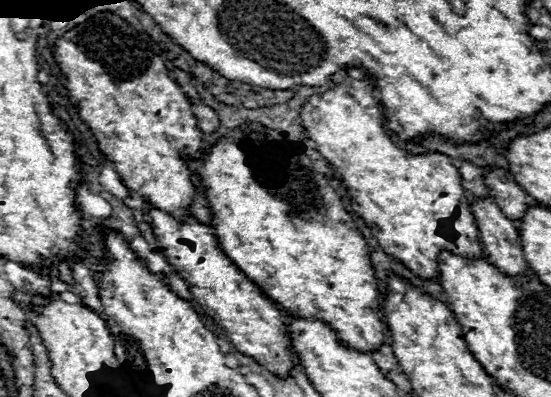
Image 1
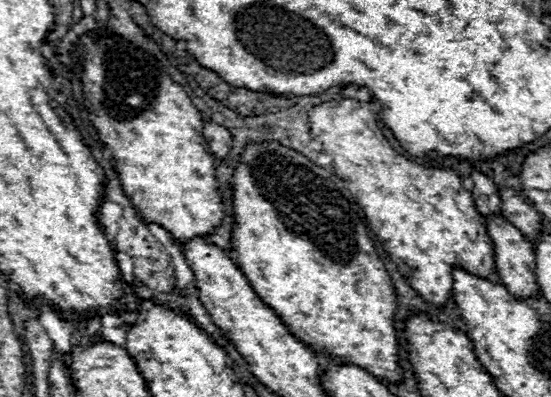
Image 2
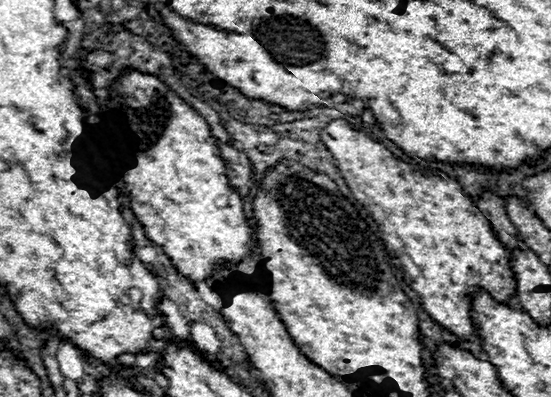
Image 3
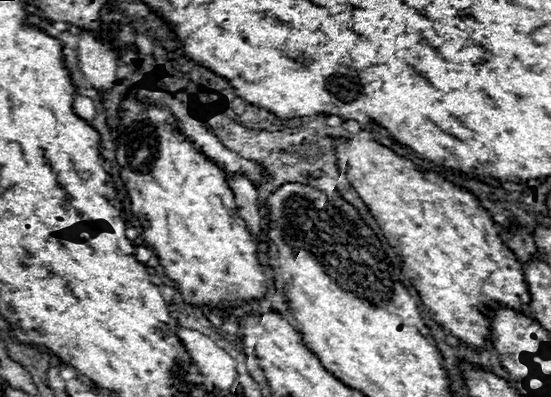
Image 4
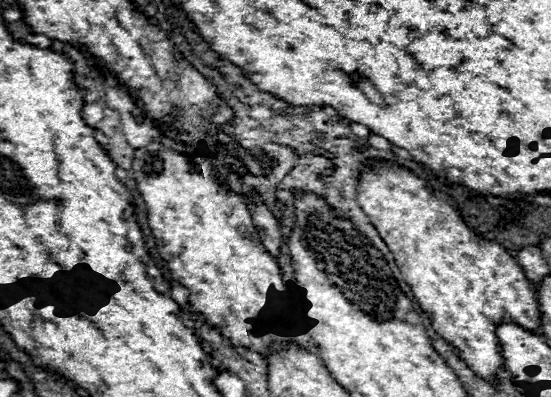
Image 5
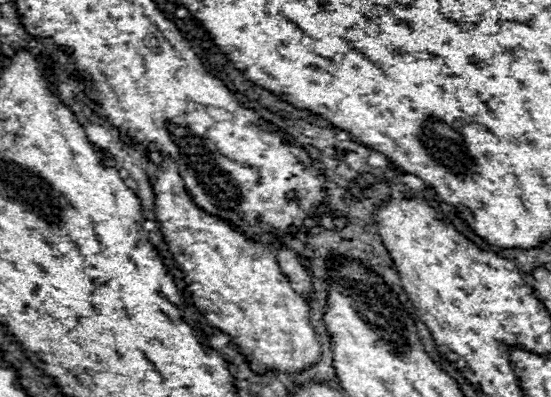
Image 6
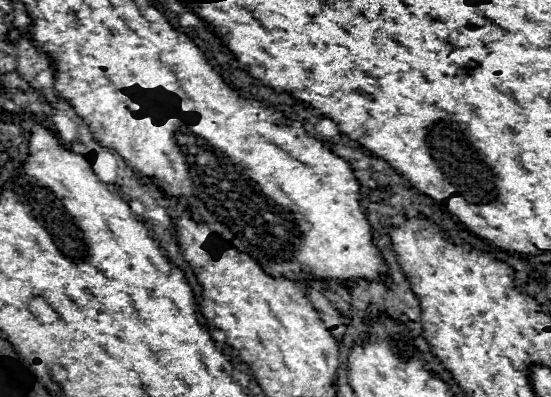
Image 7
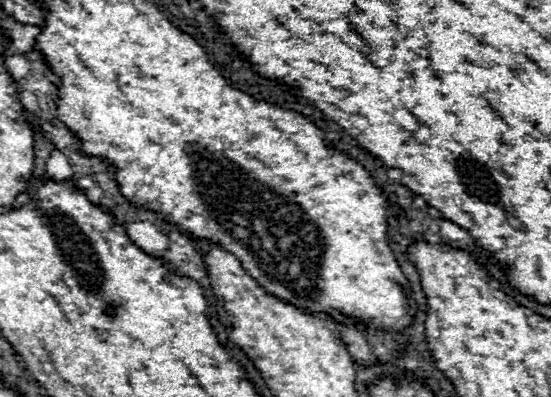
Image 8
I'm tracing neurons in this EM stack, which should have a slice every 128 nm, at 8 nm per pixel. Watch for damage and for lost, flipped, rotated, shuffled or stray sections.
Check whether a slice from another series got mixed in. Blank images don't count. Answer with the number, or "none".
none

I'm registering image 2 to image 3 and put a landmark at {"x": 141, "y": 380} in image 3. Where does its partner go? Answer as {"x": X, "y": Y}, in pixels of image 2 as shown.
{"x": 136, "y": 375}

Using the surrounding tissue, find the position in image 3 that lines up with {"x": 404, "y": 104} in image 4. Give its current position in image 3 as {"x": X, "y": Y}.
{"x": 396, "y": 105}

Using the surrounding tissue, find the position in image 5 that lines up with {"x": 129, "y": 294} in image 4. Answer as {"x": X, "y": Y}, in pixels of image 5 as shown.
{"x": 134, "y": 296}

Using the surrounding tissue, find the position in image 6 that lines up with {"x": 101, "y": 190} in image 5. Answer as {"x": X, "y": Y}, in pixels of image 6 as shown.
{"x": 99, "y": 182}

